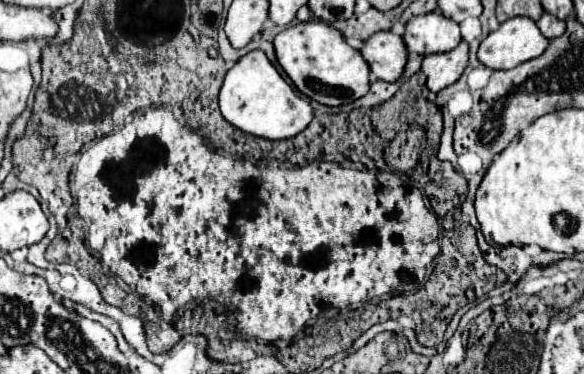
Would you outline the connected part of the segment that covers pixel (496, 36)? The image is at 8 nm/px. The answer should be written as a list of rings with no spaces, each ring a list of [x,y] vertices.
[[[514,17],[504,21],[480,43],[478,59],[490,69],[512,69],[540,57],[548,45],[550,39],[538,31],[536,21]]]

